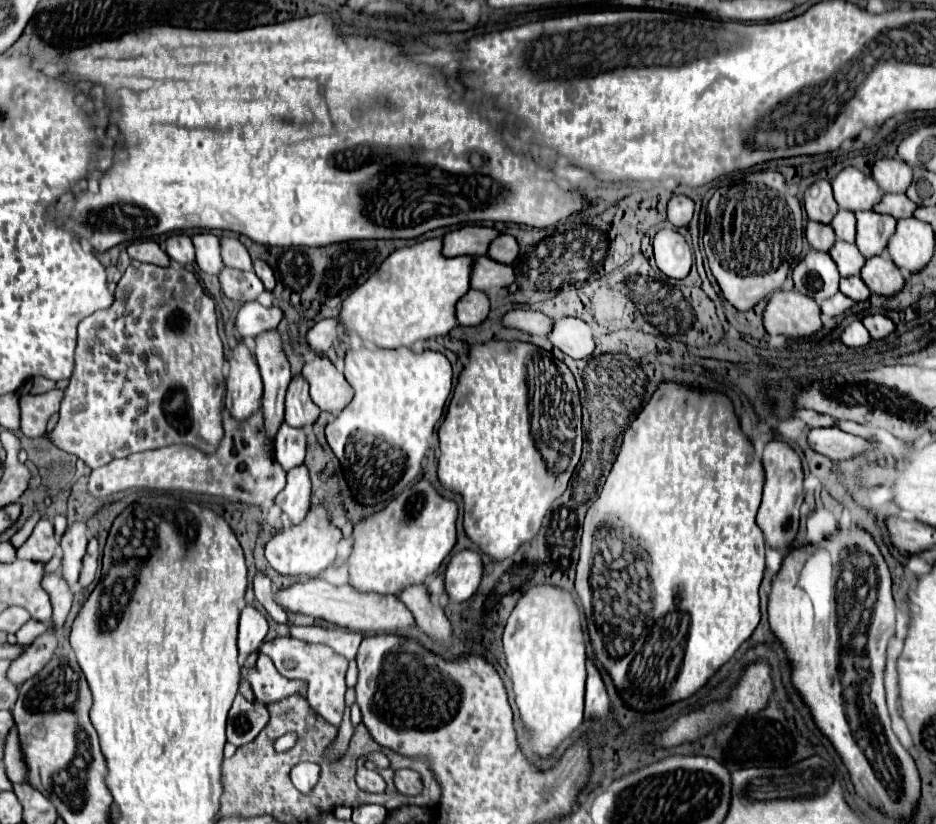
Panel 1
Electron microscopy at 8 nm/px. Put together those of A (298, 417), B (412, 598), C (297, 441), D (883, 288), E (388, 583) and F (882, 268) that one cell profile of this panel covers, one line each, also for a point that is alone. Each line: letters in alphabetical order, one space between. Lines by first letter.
A
B
C
D F
E

